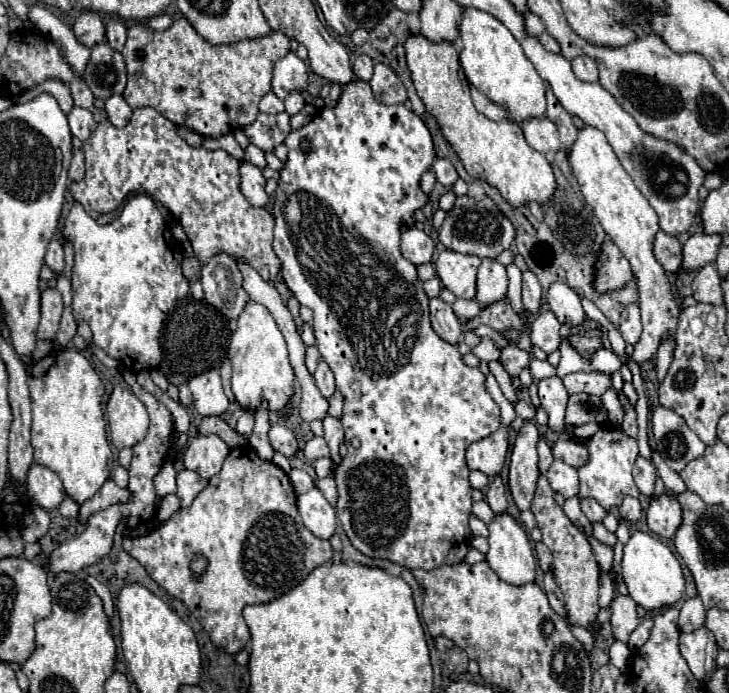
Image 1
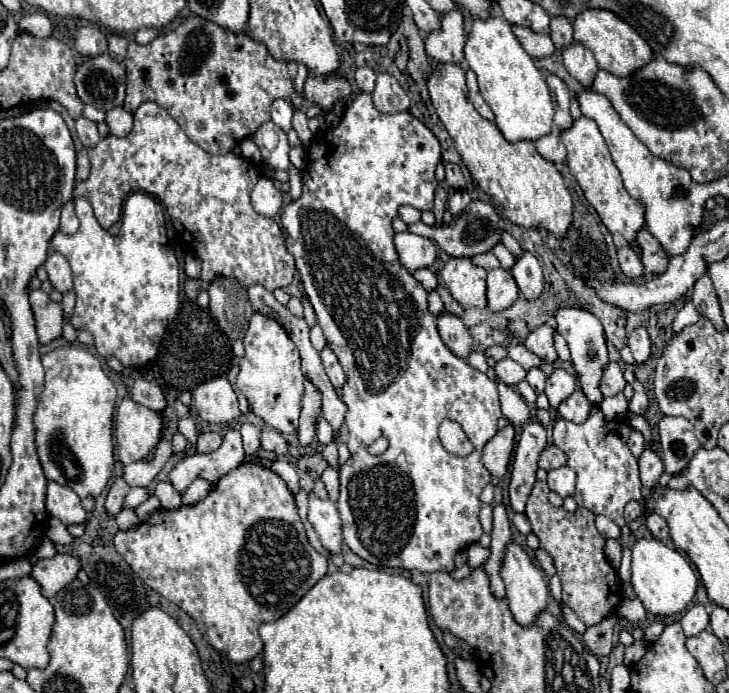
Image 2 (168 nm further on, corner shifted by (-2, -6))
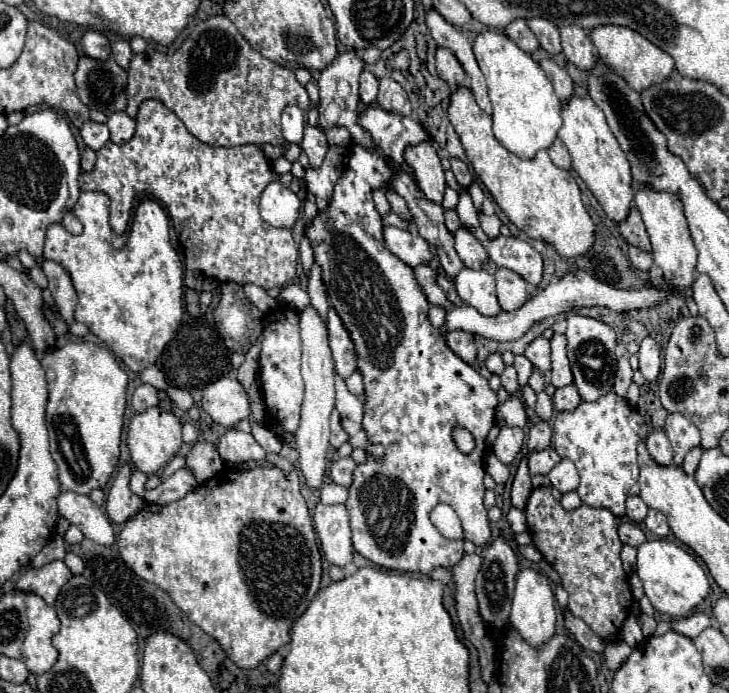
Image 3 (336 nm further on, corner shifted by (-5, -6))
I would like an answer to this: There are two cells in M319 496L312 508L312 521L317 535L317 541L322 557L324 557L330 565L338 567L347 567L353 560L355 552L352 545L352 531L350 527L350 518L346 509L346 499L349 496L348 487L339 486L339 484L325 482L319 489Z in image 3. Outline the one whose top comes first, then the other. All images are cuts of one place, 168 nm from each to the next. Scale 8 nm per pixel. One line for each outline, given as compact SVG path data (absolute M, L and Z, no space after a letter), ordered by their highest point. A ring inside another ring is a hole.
M325 482L319 489L317 502L327 505L345 505L349 496L348 487L339 486L339 484Z
M315 502L312 521L322 557L330 565L347 567L355 552L352 545L352 531L346 505L327 505Z

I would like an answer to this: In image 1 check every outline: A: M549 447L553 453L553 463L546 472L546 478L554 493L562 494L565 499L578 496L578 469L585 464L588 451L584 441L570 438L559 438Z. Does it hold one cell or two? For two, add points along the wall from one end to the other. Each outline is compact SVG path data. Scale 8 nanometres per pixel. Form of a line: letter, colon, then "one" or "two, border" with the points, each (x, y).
A: two, border (554, 459), (562, 459), (577, 469)

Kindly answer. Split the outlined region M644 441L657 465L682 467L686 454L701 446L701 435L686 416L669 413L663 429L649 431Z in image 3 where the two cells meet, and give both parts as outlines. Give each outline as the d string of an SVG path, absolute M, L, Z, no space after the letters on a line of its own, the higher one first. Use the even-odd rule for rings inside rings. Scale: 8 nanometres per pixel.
M669 413L663 427L673 448L673 466L681 466L690 450L701 446L701 435L693 421L679 413Z
M663 429L649 431L644 441L648 453L657 465L673 465L673 448Z

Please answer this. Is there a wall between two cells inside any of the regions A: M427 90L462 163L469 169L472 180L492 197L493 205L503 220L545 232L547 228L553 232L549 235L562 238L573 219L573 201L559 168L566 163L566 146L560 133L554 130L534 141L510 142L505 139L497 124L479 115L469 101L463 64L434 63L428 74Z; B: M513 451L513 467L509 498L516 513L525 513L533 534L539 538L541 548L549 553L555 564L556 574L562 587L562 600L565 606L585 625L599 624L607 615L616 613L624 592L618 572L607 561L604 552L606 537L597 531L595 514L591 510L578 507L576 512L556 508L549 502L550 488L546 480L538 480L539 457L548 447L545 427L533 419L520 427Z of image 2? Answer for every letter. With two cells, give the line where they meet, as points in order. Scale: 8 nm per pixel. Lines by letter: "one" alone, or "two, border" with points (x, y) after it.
A: two, border (534, 141), (534, 147), (548, 161), (558, 166)
B: two, border (537, 478), (532, 484), (531, 491), (526, 499), (525, 512)

